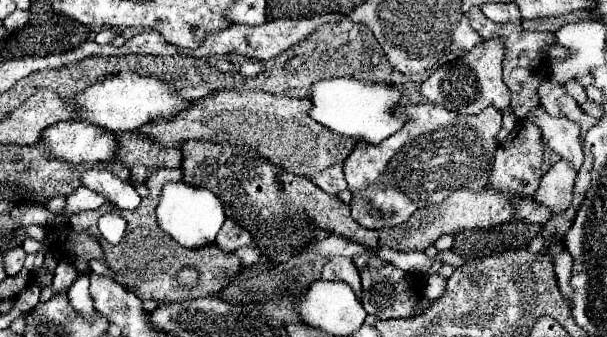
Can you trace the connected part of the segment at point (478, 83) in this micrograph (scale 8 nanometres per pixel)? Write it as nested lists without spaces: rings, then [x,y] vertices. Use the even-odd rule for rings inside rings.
[[[500,38],[482,40],[464,56],[442,64],[430,74],[430,78],[420,86],[420,94],[438,106],[448,110],[464,110],[464,114],[478,114],[488,106],[504,110],[510,106],[510,94],[502,82],[502,60],[504,60],[504,42]]]

